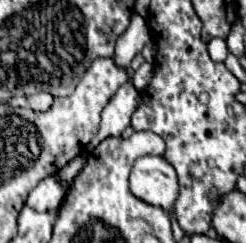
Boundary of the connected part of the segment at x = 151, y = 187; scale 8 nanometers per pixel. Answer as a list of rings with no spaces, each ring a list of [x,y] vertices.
[[[142,156],[132,166],[130,190],[142,202],[170,212],[178,196],[178,178],[162,156]]]

